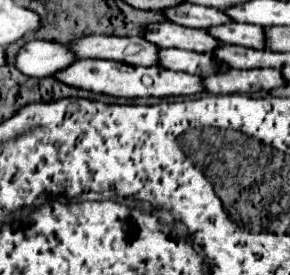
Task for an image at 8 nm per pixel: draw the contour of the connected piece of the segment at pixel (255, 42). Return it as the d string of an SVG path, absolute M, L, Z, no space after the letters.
M220 24L218 28L208 28L206 30L210 36L220 40L222 44L236 44L244 48L264 48L264 30L254 24Z

